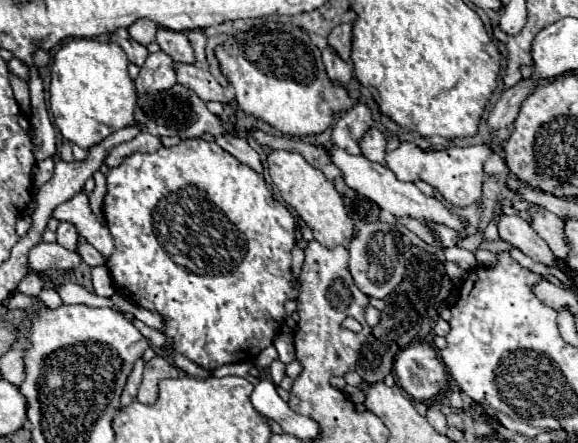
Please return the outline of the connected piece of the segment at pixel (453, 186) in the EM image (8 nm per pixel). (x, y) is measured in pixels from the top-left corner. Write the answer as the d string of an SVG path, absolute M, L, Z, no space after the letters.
M400 141L394 151L386 153L386 167L398 175L398 179L416 183L426 181L434 187L444 201L454 205L456 209L468 207L482 197L482 177L484 177L484 161L492 155L492 143L478 143L470 147L446 147L440 151L420 149L410 141Z

